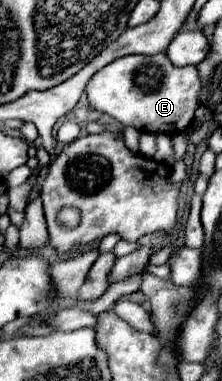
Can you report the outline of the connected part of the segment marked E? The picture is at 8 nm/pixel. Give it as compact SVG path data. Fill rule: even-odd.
M162 52L152 56L124 56L110 62L90 78L86 96L94 110L114 116L124 126L134 126L150 134L180 134L192 126L200 88L202 82L196 66L176 68L166 52Z

